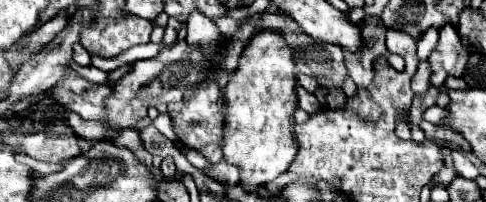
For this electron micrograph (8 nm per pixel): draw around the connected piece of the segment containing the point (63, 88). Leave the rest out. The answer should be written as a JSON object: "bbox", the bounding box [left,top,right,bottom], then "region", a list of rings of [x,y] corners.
{"bbox":[53,70,109,120],"region":[[[71,70],[67,78],[59,80],[53,86],[53,98],[71,112],[77,112],[83,120],[107,118],[107,108],[103,100],[109,98],[109,92],[109,84],[93,84],[79,76],[75,70]]]}

